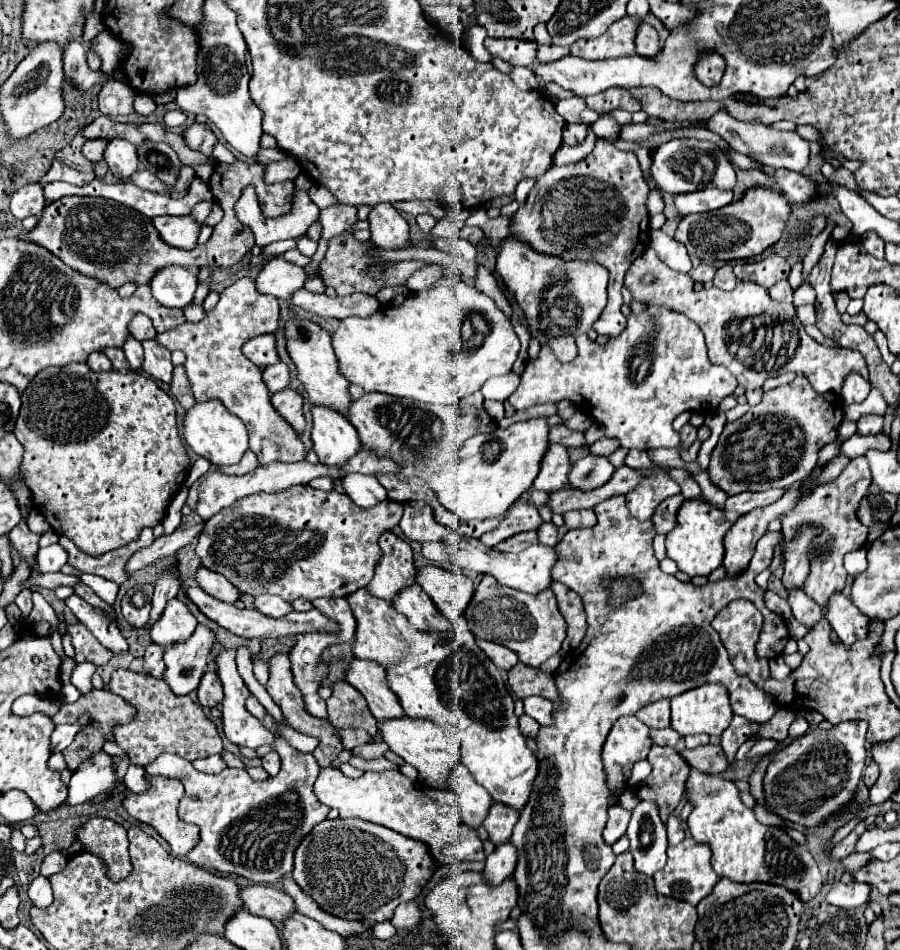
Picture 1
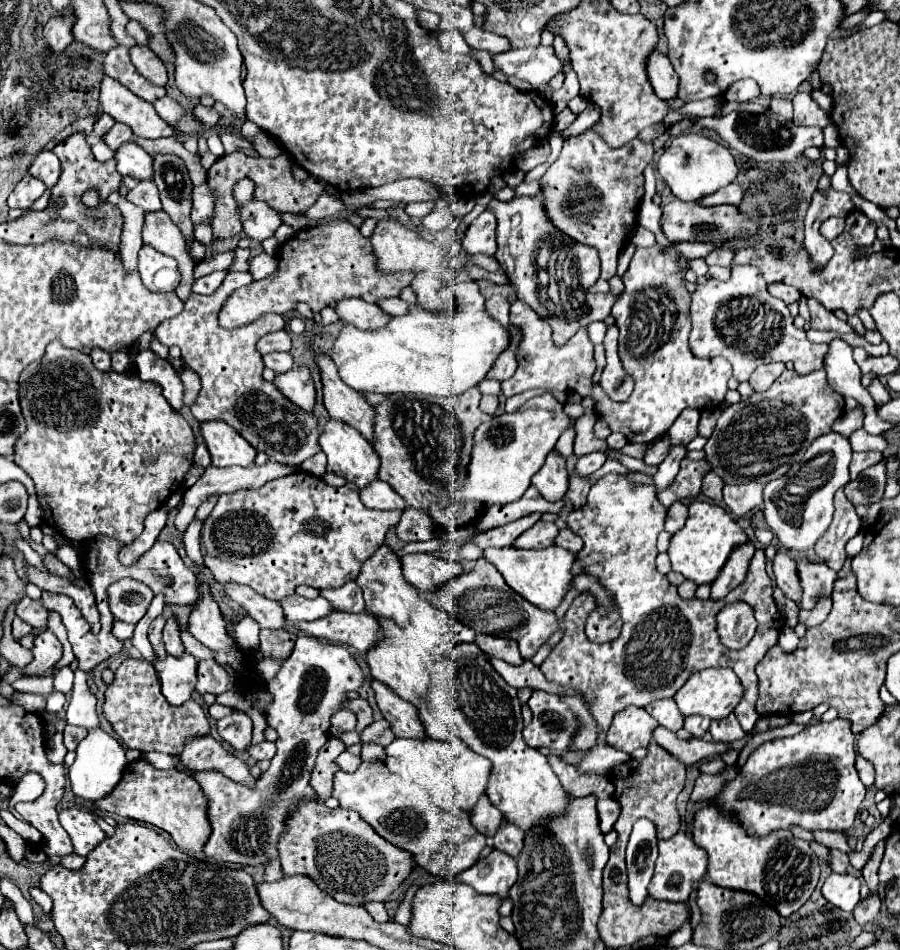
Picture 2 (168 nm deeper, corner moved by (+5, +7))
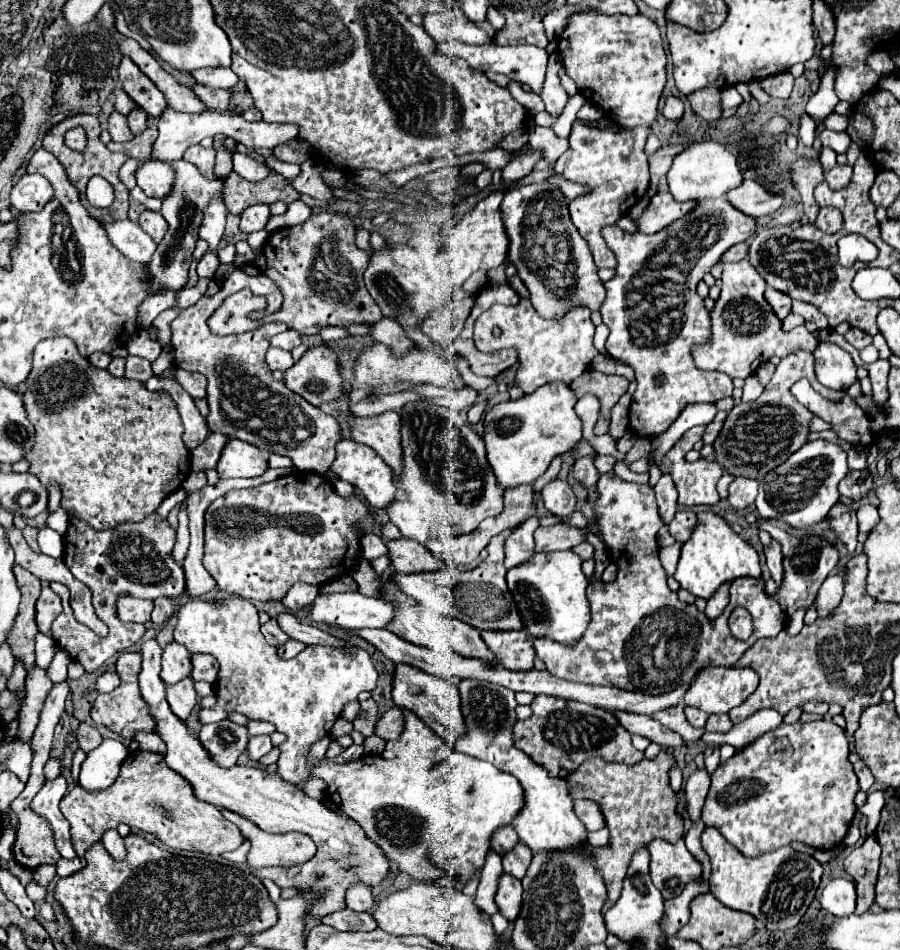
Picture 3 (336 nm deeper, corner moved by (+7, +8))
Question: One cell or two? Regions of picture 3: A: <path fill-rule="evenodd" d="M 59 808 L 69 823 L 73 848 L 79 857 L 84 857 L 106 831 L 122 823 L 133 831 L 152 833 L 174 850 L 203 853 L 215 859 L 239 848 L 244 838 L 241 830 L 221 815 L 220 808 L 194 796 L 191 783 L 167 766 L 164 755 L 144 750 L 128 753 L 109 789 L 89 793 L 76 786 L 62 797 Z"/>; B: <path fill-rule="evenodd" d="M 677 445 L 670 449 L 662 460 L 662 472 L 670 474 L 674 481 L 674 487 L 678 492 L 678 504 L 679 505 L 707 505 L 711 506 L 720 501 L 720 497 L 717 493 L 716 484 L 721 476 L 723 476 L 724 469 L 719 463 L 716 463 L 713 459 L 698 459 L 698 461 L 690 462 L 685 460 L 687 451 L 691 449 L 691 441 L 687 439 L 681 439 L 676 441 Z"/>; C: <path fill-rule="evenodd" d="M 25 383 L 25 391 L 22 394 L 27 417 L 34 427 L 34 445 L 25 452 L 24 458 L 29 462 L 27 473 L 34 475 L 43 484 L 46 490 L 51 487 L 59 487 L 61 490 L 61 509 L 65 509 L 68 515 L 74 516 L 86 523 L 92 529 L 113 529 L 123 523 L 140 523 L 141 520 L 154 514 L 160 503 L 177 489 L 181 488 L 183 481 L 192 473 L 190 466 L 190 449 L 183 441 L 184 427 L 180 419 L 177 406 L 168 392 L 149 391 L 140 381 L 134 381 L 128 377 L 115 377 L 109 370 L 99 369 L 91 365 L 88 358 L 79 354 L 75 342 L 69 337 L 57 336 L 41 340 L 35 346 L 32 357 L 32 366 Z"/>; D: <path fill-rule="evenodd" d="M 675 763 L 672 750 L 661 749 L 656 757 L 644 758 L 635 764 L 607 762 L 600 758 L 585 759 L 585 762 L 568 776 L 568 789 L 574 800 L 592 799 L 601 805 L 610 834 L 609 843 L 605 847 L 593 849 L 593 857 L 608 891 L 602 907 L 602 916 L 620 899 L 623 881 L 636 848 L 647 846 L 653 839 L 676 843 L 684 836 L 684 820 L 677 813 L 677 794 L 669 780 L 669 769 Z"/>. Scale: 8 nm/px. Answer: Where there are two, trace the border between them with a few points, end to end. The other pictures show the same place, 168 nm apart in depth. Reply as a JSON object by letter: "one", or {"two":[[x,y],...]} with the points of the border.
{"A":"one","B":"one","C":"one","D":"one"}

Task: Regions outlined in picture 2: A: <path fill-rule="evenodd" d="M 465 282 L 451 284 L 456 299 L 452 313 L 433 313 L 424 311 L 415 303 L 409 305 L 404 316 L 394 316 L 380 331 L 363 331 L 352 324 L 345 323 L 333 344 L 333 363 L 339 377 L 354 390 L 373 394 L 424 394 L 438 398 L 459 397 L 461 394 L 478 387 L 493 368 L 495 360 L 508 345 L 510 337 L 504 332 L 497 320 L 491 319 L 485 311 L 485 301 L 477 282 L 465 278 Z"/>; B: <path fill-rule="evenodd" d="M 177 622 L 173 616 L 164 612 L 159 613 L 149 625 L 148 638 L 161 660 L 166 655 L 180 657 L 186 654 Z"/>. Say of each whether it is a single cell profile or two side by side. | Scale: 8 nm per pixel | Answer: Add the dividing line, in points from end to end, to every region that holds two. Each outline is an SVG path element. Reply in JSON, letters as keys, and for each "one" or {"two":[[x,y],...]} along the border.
{"A":"one","B":{"two":[[168,615],[161,632],[163,646],[167,654]]}}

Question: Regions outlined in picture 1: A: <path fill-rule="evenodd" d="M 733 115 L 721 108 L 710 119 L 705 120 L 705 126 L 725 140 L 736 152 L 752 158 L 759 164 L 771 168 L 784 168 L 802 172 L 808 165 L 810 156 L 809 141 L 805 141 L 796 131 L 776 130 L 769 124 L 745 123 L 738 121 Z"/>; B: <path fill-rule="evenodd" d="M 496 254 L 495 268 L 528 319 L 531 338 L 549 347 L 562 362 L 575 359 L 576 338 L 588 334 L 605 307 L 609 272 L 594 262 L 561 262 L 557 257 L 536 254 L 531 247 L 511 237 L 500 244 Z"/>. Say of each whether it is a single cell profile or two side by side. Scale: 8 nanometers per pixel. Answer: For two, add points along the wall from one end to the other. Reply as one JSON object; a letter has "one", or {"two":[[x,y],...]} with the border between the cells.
{"A":"one","B":"one"}

